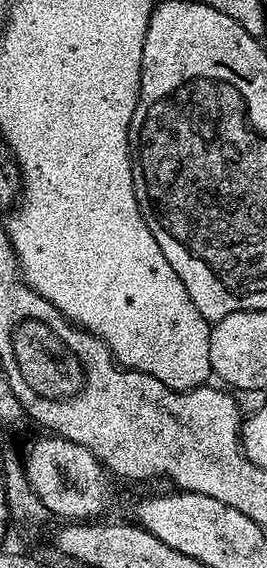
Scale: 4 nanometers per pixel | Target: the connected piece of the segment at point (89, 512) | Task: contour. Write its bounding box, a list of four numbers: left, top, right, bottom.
[23,436,112,520]

